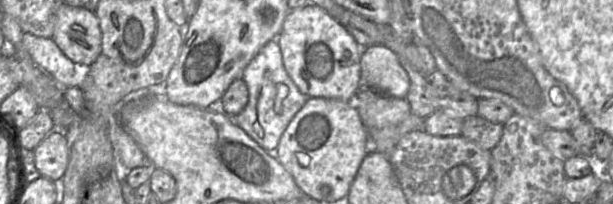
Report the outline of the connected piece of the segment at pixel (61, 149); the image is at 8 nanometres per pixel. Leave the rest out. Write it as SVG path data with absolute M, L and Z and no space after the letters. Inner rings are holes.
M54 129L34 149L37 171L60 184L70 159L69 140L60 130Z

